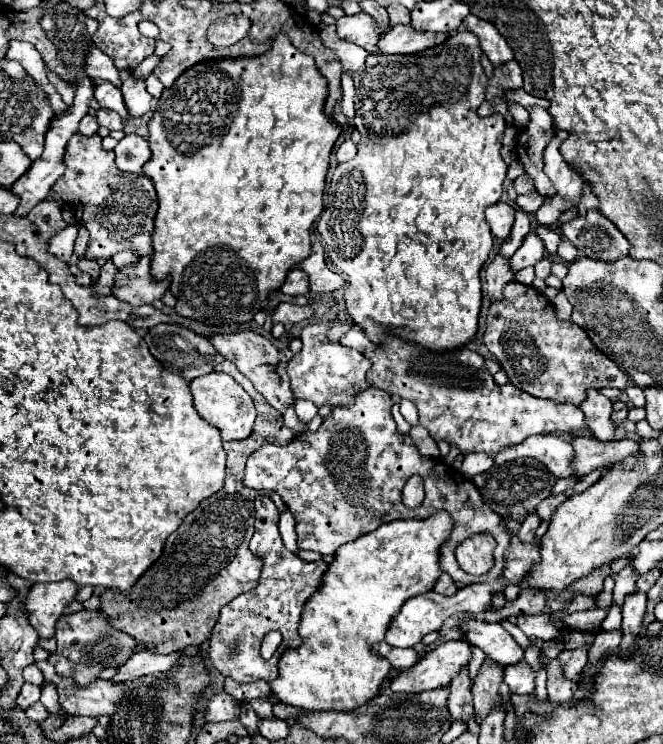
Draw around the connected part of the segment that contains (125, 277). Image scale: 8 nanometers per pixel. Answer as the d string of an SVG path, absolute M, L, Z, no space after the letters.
M139 257L133 267L119 269L119 275L113 283L113 295L131 307L149 305L153 299L161 299L169 289L169 281L155 283L149 277L149 257Z

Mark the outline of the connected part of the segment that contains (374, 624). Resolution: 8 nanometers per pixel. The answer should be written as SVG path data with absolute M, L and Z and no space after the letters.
M437 511L437 515L425 521L405 519L383 523L377 531L345 543L335 553L317 593L305 603L299 623L303 643L297 649L285 651L279 659L279 675L269 683L273 695L281 703L303 711L353 711L371 701L379 693L379 687L391 667L385 657L371 651L371 645L375 641L383 641L385 631L407 599L433 589L433 581L437 581L443 573L437 569L437 547L441 547L441 539L445 539L451 529L453 521L449 515L445 515L445 511Z

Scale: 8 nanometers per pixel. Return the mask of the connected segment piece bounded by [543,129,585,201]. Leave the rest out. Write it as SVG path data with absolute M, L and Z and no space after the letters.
M555 129L555 135L553 139L549 141L549 145L545 147L545 175L551 179L553 187L557 189L557 193L563 197L563 199L569 199L569 201L579 201L581 197L581 189L585 185L585 181L581 179L581 173L575 171L565 159L563 155L559 153L559 145L567 139L567 131L559 131Z

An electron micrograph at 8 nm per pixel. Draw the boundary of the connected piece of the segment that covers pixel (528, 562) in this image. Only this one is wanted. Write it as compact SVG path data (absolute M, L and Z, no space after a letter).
M505 519L505 527L507 531L511 533L511 545L509 549L505 551L505 567L503 567L503 577L511 583L521 583L523 575L525 575L525 569L531 567L533 563L537 563L539 559L539 549L537 549L537 543L521 543L517 539L517 533L519 533L519 523L517 521L509 521Z

